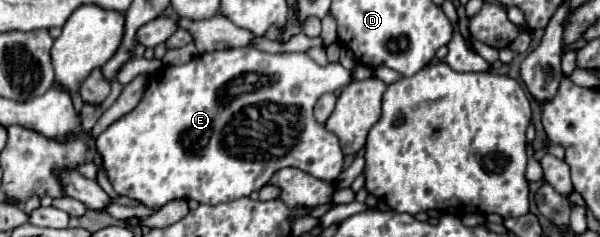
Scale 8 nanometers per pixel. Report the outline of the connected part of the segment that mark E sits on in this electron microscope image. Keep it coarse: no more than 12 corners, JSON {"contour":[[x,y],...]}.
{"contour":[[256,47],[150,75],[98,135],[146,207],[336,181],[340,63]]}

